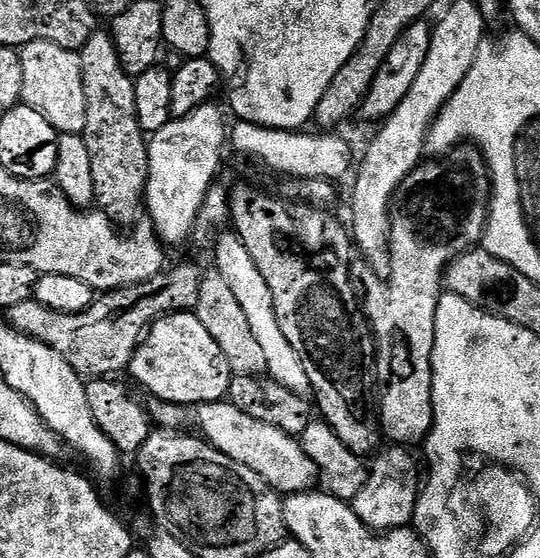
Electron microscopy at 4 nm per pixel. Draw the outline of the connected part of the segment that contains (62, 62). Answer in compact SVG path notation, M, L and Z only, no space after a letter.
M32 41L19 50L24 68L23 100L44 114L61 134L83 134L88 128L88 99L80 53L49 41Z

